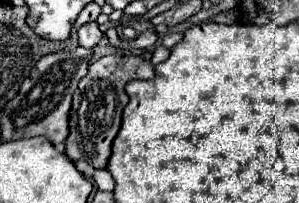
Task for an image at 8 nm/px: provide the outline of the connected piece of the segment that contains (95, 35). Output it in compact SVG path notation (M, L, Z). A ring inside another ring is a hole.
M87 22L87 24L83 24L83 26L77 30L77 36L79 36L79 46L83 46L83 48L93 48L93 46L101 40L103 32L101 32L101 28L99 28L97 22Z

